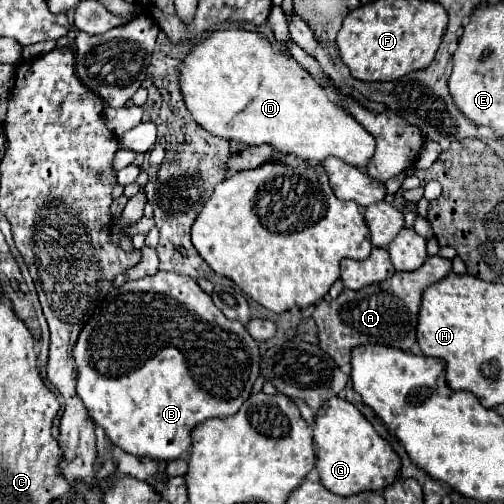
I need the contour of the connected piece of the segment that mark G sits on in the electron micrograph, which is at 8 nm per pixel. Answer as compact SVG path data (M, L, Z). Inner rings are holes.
M332 397L320 407L314 417L314 443L316 443L316 471L320 483L342 497L360 491L380 491L388 487L400 469L400 457L392 445L384 441L366 417L344 397Z

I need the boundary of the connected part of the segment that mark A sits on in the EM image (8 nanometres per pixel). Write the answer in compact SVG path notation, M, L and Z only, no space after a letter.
M434 255L428 257L416 271L396 271L388 281L374 283L360 291L344 289L336 299L320 301L320 305L316 303L312 319L318 327L318 347L332 355L338 365L350 363L350 353L354 347L370 343L410 351L416 343L416 315L422 291L428 285L444 279L450 273L450 265L450 259Z

